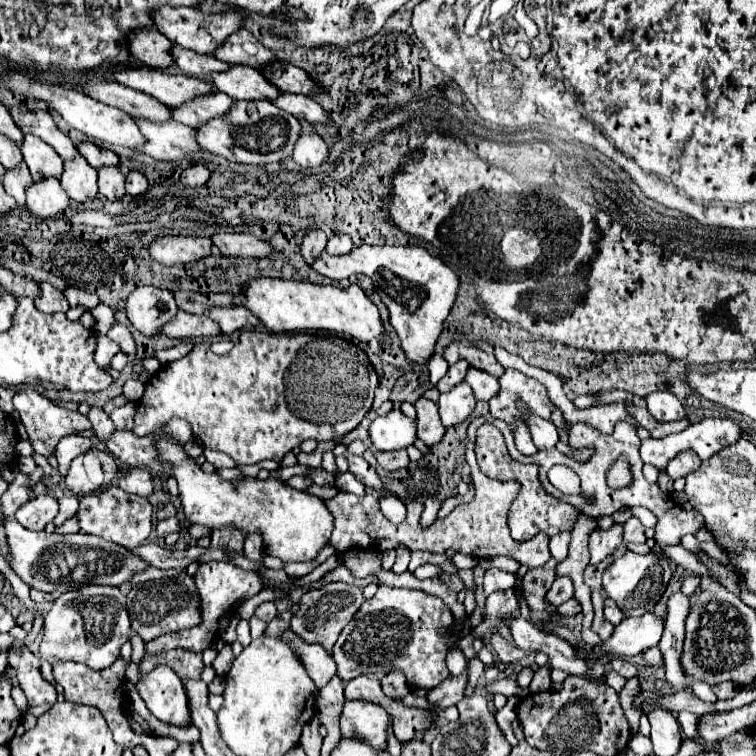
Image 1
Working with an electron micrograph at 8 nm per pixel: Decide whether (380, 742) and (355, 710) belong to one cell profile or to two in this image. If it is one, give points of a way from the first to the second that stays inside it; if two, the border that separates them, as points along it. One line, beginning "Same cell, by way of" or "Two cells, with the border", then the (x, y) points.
Same cell, by way of (380, 739)

